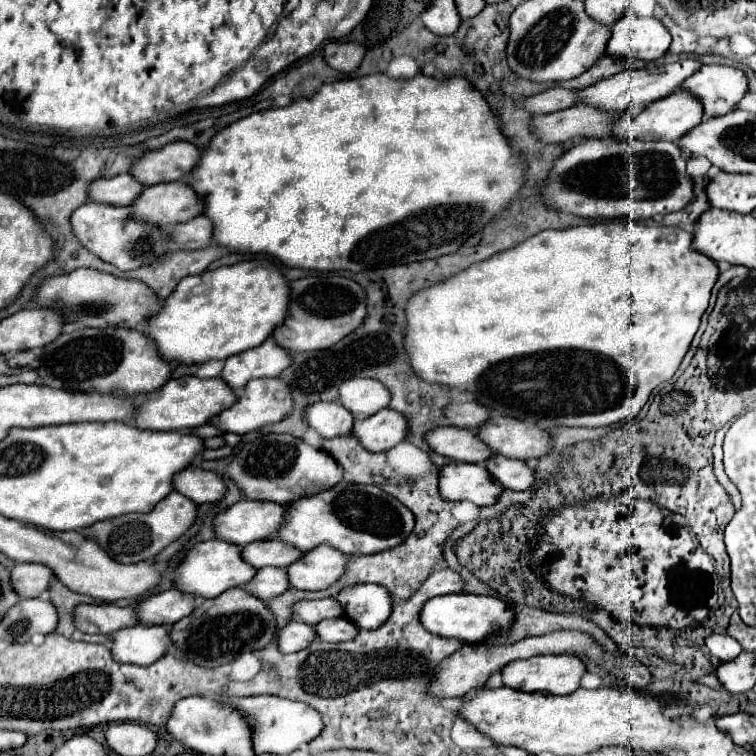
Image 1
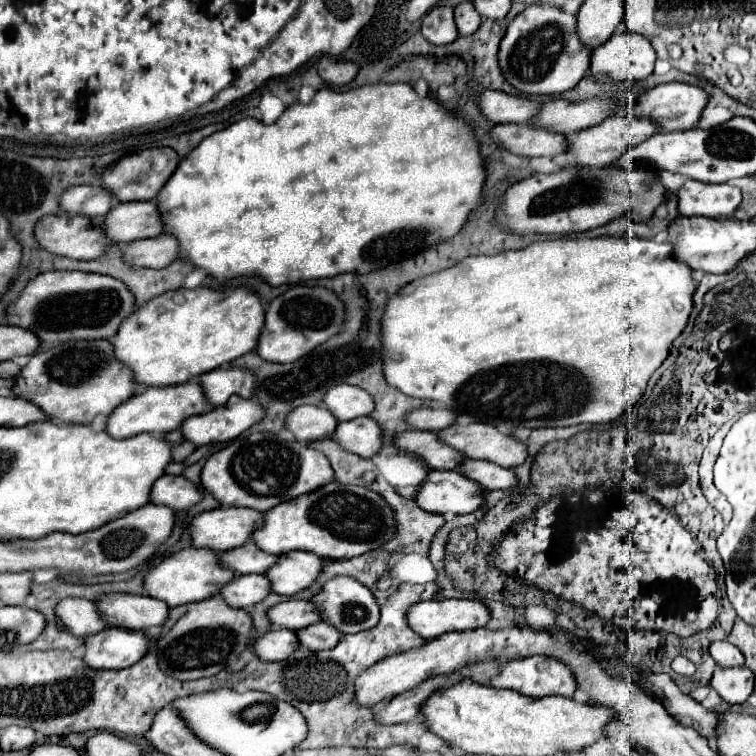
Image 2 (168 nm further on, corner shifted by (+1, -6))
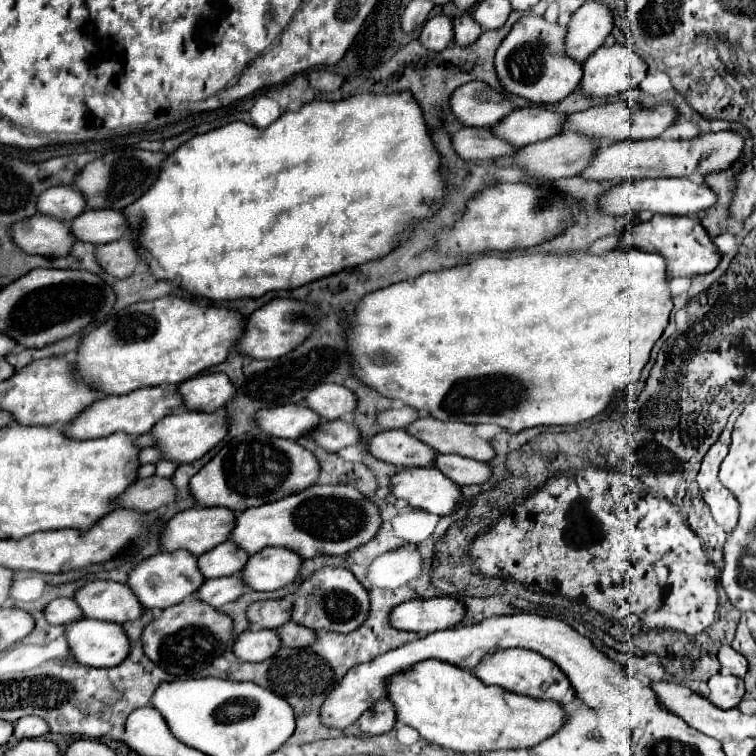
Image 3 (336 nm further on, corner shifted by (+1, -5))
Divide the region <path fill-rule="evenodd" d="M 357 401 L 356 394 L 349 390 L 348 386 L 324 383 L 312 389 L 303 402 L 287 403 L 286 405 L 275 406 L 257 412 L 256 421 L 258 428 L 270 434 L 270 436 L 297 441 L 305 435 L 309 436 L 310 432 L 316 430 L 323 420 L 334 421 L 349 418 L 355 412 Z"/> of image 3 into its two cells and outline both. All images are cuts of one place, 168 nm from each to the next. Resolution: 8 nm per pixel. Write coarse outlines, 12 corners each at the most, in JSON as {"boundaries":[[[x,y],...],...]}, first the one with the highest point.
{"boundaries":[[[324,383],[303,400],[324,421],[349,418],[357,397]],[[303,402],[257,412],[258,428],[297,441],[323,420]]]}

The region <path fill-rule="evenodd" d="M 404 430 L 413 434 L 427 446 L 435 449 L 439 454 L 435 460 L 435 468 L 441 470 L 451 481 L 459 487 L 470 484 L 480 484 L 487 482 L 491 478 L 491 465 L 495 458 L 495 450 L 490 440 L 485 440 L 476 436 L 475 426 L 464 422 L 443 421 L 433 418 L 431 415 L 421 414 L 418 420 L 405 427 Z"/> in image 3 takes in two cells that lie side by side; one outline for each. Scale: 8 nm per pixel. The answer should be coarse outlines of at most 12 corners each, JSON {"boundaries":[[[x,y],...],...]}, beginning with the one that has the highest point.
{"boundaries":[[[421,414],[404,430],[438,454],[486,463],[495,458],[490,440],[473,424]],[[439,454],[435,468],[459,487],[482,485],[493,474],[490,463]]]}

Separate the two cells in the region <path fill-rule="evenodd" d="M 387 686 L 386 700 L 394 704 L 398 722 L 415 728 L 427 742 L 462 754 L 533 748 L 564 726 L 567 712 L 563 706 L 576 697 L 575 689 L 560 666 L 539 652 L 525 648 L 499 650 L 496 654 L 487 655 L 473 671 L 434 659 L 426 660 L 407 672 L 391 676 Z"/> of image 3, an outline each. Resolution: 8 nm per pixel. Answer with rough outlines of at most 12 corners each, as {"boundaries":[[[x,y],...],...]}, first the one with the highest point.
{"boundaries":[[[525,648],[487,655],[473,673],[487,685],[567,706],[561,667]],[[434,659],[391,676],[398,722],[462,754],[533,748],[555,700]]]}

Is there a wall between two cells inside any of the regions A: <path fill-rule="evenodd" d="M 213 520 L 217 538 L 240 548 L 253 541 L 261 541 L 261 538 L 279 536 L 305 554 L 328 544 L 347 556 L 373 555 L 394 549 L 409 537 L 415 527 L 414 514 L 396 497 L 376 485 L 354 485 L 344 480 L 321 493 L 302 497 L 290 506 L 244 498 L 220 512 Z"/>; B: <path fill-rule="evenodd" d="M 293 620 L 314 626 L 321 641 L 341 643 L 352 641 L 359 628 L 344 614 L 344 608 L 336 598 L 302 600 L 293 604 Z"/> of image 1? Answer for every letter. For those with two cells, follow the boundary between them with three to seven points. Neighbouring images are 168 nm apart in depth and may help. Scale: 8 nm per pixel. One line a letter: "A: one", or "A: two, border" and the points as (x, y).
A: two, border (287, 506), (283, 521), (276, 531), (277, 535)
B: two, border (344, 616), (326, 618), (320, 620), (314, 626)

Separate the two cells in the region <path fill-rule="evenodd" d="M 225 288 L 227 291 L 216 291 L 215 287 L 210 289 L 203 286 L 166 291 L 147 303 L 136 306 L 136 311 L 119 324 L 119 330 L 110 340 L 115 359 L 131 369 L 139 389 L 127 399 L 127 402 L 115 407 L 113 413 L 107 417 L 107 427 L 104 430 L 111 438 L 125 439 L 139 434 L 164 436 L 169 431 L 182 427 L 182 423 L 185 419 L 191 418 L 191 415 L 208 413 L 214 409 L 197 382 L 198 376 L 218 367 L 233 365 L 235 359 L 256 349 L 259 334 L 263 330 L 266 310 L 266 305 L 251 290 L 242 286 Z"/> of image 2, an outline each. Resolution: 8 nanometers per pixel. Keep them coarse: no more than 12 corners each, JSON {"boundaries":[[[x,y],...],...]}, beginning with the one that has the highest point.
{"boundaries":[[[251,290],[136,306],[110,340],[136,386],[197,380],[256,349]],[[197,380],[139,387],[115,407],[114,439],[164,436],[213,409]]]}

